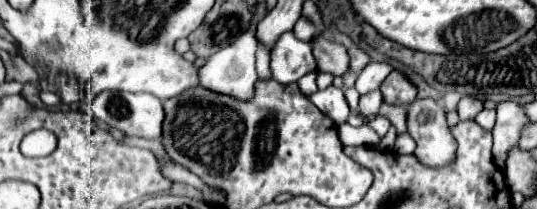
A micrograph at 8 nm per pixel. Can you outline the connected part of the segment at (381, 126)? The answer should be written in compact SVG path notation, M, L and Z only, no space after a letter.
M377 115L368 121L368 125L370 125L370 127L372 127L372 129L374 129L374 131L376 131L380 137L384 137L391 123L386 117Z

